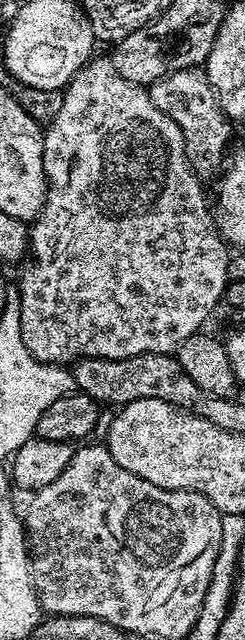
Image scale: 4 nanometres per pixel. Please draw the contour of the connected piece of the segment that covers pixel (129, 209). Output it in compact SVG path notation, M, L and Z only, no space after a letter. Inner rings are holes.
M91 58L83 65L83 67L75 75L70 84L65 88L63 95L63 107L58 109L50 117L51 125L46 125L43 133L43 165L45 166L45 174L47 175L47 203L35 217L29 228L29 259L22 265L23 273L19 276L17 287L19 297L21 298L21 338L25 338L25 346L29 350L29 354L33 354L33 358L41 364L58 364L66 365L66 360L70 362L78 361L80 358L94 358L97 360L124 360L130 356L137 354L171 354L180 346L181 342L185 342L185 338L192 336L194 332L200 331L204 327L203 323L211 316L211 311L224 299L229 279L227 276L227 263L229 259L229 248L222 236L219 235L219 229L216 225L212 209L207 209L207 200L203 197L204 185L201 183L194 170L191 168L190 162L185 154L185 146L183 145L183 135L177 126L177 122L173 122L173 118L169 118L161 110L157 110L157 106L153 106L151 101L151 93L146 87L129 82L125 77L119 76L117 70L111 64L110 59Z

